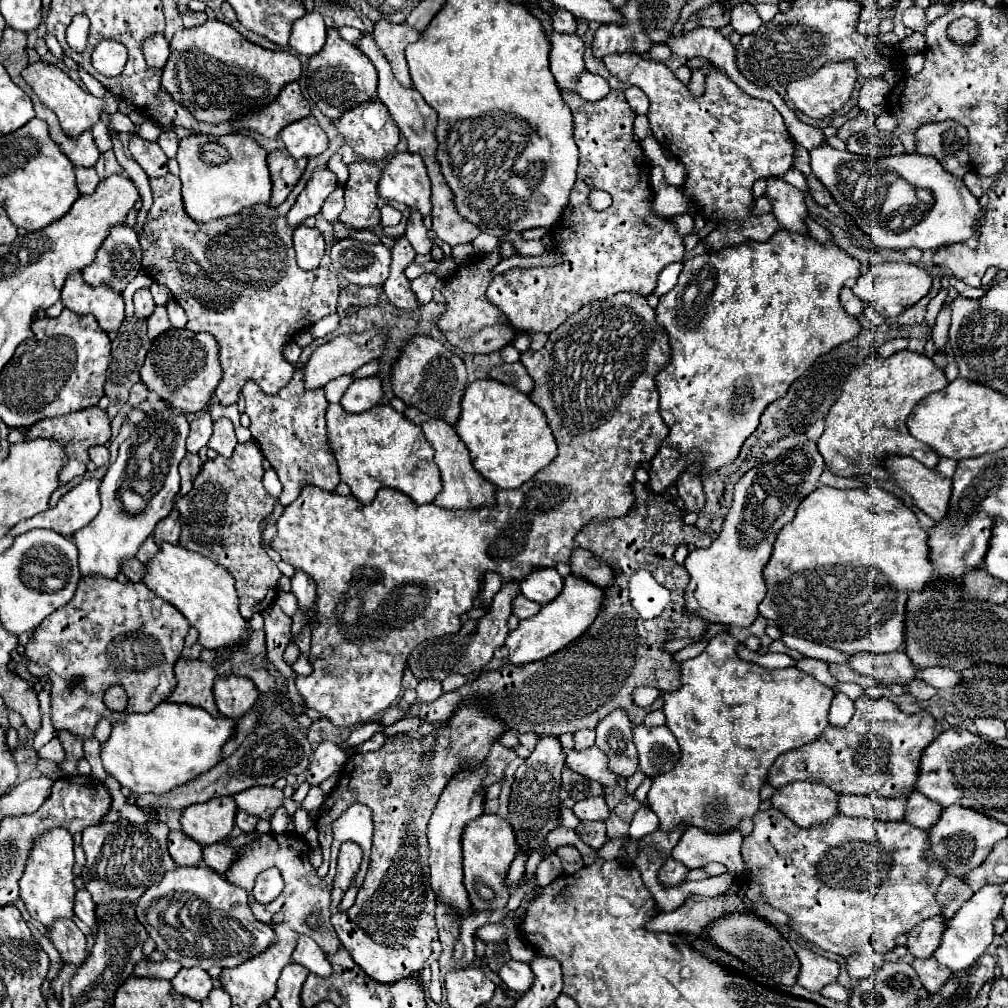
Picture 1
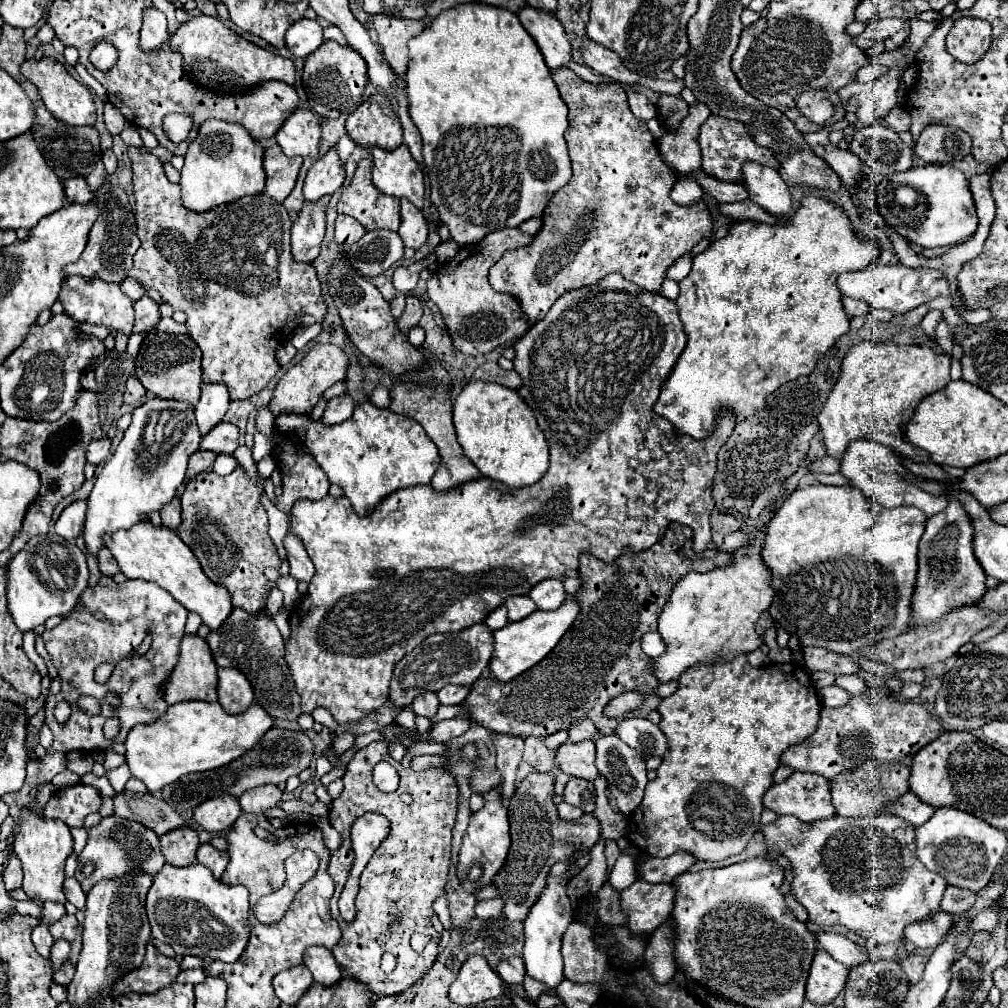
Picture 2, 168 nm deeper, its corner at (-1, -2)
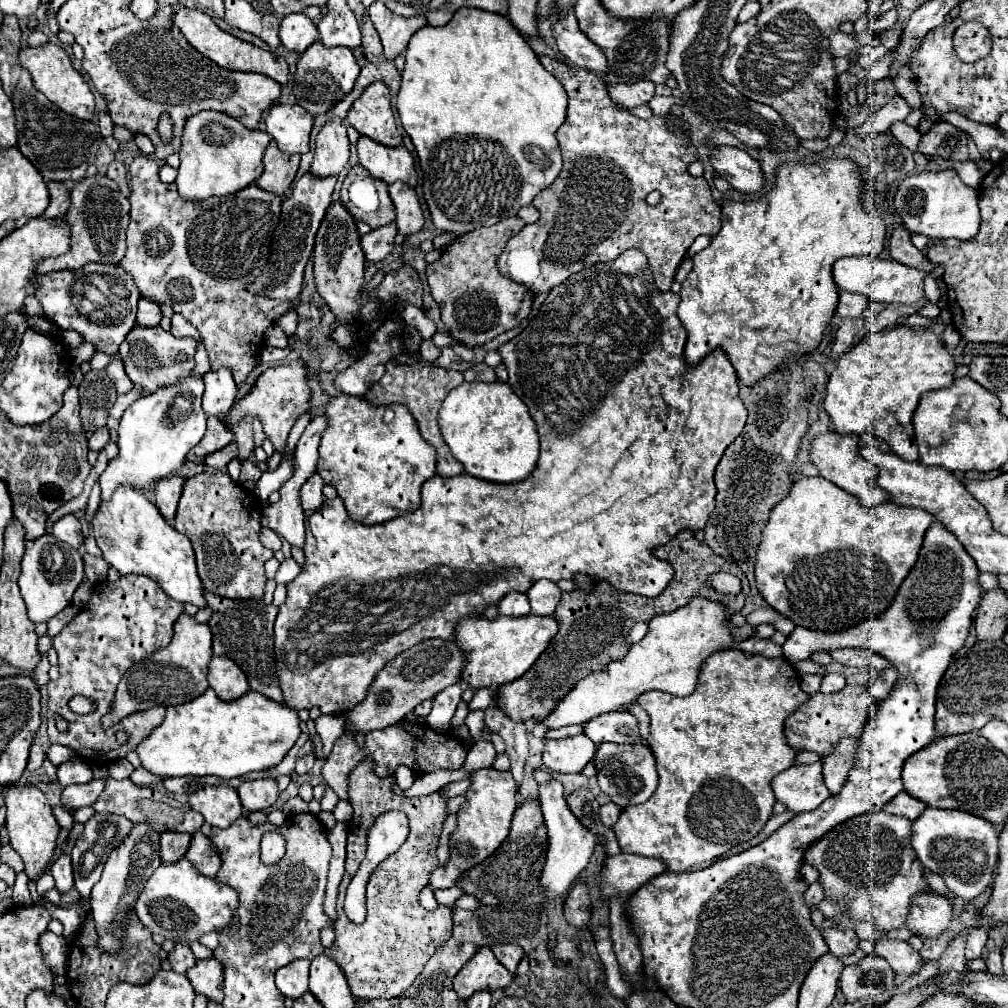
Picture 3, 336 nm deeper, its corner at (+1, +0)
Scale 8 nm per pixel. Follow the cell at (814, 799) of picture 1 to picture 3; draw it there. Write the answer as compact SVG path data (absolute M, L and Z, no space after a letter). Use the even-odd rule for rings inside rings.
M821 762L797 764L773 778L773 792L793 812L815 810L823 800L831 796L823 782Z

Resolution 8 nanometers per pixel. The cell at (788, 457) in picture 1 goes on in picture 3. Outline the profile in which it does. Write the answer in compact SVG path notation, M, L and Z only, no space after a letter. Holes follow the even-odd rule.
M703 598L691 600L691 604L671 612L655 616L649 622L649 632L645 638L629 648L623 660L609 662L607 668L599 672L591 672L579 684L575 684L563 700L549 712L543 720L547 728L561 728L569 724L583 724L599 714L617 710L623 704L631 704L639 694L647 690L661 690L675 696L687 696L695 690L699 668L703 660L721 650L735 644L731 632L727 630L727 614L725 608L717 602L709 602Z

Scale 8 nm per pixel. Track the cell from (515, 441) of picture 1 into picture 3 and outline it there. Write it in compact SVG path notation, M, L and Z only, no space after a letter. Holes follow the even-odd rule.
M463 382L459 388L453 388L439 408L439 428L453 458L463 464L469 476L495 482L495 484L507 484L507 482L525 480L535 470L539 458L537 428L527 412L527 406L523 404L523 400L519 400L519 396L515 396L515 392L511 392L509 384Z

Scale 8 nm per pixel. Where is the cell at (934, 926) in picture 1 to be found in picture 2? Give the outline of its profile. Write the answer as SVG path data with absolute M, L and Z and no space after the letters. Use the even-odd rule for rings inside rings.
M937 912L921 922L909 924L905 928L905 940L913 942L917 948L933 950L941 944L941 938L945 938L949 926L953 926L953 916L947 912Z

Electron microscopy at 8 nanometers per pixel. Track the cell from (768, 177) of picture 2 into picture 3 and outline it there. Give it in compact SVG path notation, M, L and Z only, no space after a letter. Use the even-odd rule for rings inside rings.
M717 146L711 150L709 158L713 170L721 178L725 178L731 184L731 188L749 194L755 194L763 188L761 166L745 150L735 146Z

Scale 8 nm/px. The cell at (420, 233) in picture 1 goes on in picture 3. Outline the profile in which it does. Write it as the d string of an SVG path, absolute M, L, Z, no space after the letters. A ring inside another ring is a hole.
M393 182L389 184L389 196L397 212L395 224L399 228L399 234L409 236L413 232L419 232L423 228L423 210L415 190L405 182Z

